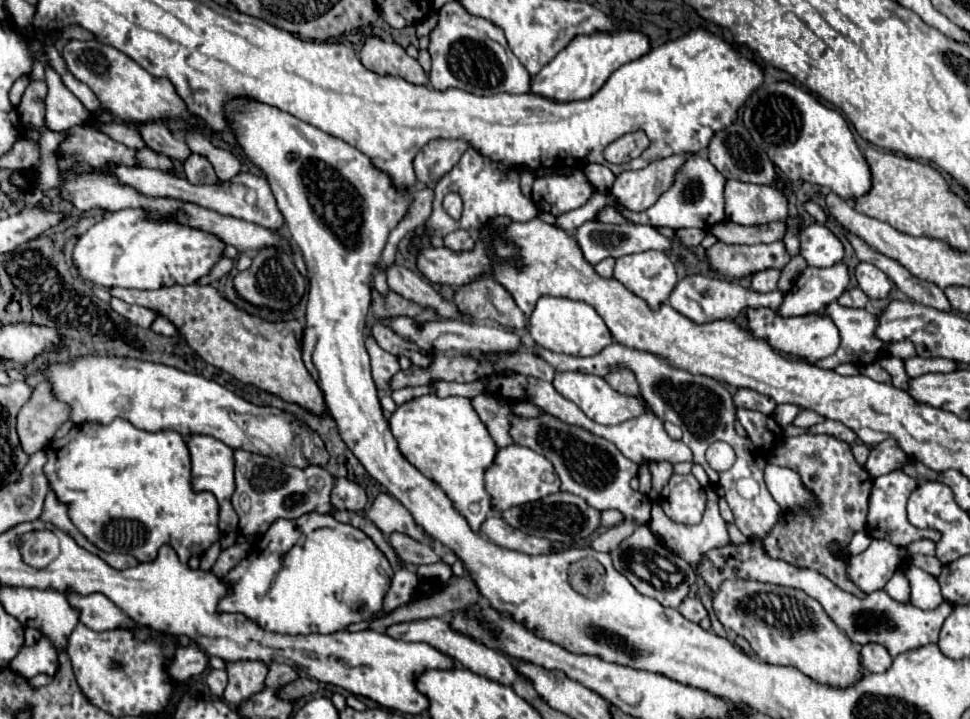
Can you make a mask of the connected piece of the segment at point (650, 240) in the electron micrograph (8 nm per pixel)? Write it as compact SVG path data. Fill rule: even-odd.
M587 221L585 225L581 225L575 233L575 239L585 255L585 259L591 265L597 265L599 261L607 259L607 257L625 257L625 255L633 255L633 253L641 253L641 251L663 251L663 253L671 253L673 249L673 241L663 237L655 227L651 225L639 225L639 223L621 223L621 225L611 225L611 223L601 223L601 221Z

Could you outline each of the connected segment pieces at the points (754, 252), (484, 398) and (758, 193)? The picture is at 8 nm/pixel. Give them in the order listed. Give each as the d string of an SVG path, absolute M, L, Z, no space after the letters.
M718 241L707 249L707 259L713 269L717 269L725 277L741 279L757 271L765 269L783 269L791 255L785 249L783 241L775 241L769 245L726 245Z
M481 393L473 397L473 407L499 447L509 447L515 443L509 433L511 407L507 401L497 401L493 393Z
M727 181L725 185L725 219L737 225L765 225L787 219L787 199L775 187L759 187L741 181Z

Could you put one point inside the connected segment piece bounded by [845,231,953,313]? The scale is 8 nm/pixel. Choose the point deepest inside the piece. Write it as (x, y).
(928, 293)

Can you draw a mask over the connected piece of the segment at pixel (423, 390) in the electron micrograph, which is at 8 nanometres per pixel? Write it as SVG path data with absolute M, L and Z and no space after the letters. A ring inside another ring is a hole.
M425 385L425 387L403 387L403 389L395 389L391 393L391 397L393 397L393 401L397 405L403 405L403 403L409 403L409 401L421 397L421 395L429 395L429 393L433 393L431 385Z

